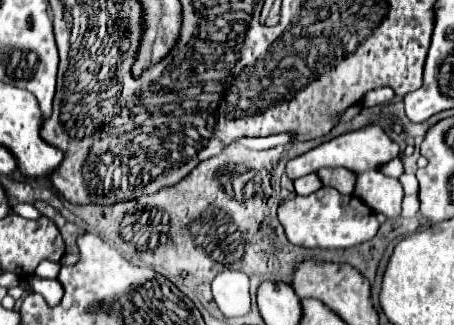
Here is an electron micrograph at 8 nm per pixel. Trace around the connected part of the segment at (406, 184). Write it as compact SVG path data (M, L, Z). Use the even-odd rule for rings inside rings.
M402 174L400 184L406 194L418 194L419 192L419 183L414 174Z

